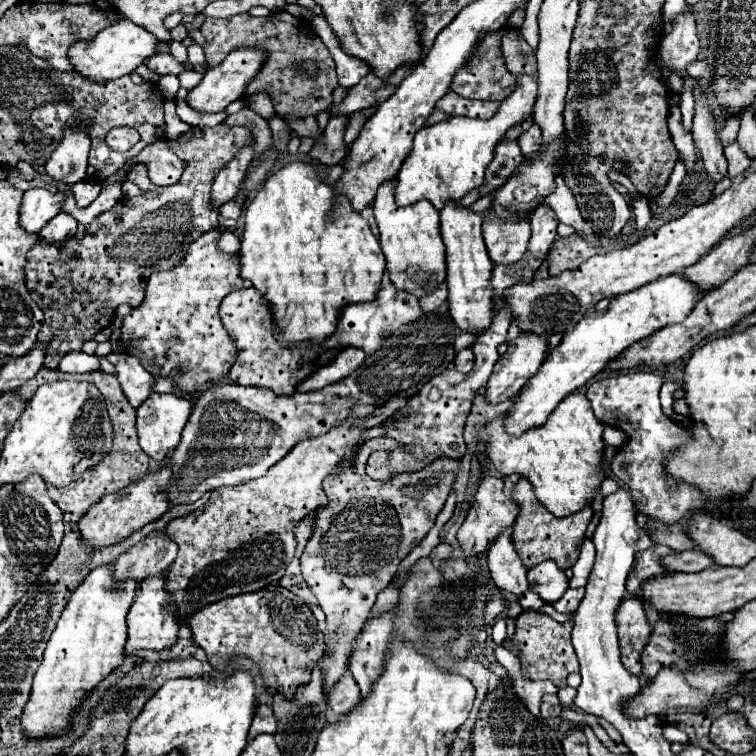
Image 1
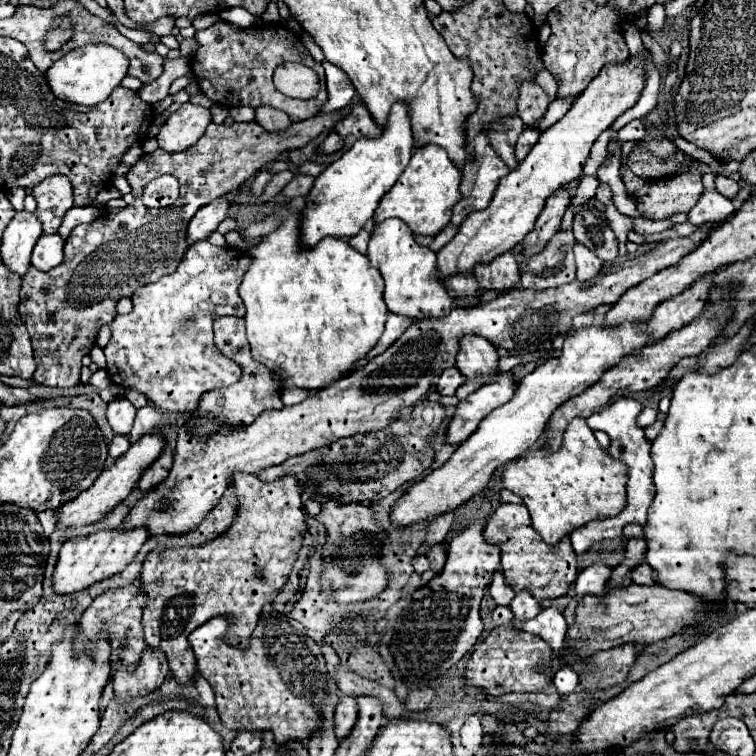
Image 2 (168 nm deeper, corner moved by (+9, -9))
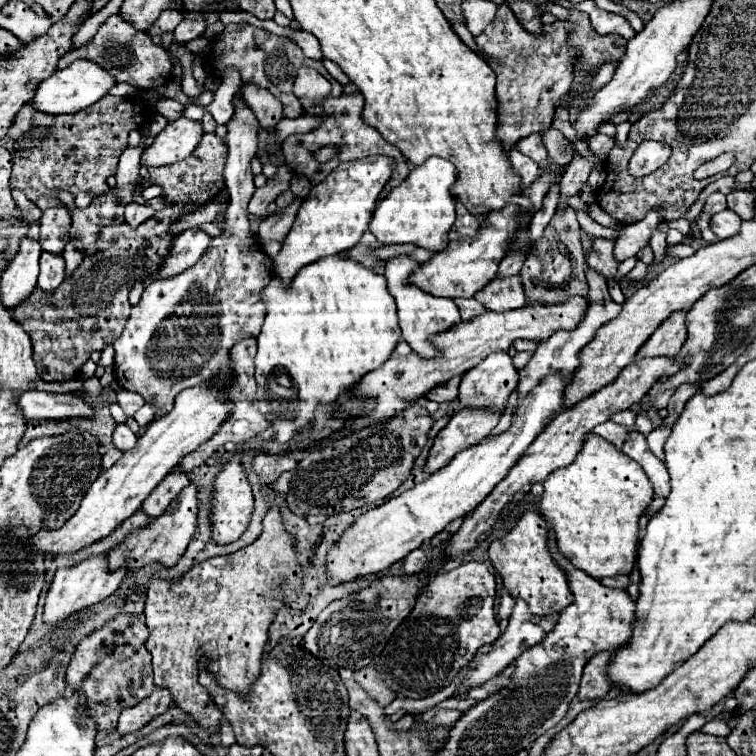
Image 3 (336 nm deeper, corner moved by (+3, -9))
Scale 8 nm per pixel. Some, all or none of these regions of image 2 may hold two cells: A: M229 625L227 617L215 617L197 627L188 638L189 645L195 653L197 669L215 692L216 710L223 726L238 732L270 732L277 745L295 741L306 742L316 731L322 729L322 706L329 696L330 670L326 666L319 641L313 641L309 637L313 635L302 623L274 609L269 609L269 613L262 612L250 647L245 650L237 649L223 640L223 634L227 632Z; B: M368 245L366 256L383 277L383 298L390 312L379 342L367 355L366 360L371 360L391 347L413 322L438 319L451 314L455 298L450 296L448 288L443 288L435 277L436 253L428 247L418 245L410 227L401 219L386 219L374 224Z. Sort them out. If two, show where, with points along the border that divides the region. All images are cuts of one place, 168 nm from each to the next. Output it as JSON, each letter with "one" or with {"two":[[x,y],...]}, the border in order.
{"A":"one","B":{"two":[[390,313],[401,314],[414,321]]}}

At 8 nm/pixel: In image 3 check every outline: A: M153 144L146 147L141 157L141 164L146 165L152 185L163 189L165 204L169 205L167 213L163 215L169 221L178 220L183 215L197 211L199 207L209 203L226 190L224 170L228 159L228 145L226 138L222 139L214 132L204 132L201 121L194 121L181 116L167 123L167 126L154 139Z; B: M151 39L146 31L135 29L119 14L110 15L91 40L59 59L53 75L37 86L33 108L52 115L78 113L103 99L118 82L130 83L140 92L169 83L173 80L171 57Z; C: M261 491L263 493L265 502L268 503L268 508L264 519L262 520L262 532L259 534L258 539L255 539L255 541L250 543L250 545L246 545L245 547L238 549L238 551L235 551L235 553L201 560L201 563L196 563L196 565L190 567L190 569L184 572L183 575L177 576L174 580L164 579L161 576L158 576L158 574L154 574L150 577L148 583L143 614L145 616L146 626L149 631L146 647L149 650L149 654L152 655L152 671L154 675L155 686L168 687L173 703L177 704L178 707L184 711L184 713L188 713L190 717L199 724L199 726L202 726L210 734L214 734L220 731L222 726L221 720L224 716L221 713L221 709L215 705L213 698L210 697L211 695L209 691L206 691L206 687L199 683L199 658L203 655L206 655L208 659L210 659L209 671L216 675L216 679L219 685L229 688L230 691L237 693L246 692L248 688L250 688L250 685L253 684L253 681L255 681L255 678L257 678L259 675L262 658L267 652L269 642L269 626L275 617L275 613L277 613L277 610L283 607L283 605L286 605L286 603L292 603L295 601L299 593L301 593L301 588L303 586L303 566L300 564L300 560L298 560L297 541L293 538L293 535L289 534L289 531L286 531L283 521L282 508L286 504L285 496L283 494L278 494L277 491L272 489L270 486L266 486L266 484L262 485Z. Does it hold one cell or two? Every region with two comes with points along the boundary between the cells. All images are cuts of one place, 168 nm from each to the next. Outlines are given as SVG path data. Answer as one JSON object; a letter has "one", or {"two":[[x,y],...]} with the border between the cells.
{"A":{"two":[[204,132],[193,150],[181,160],[147,167]]},"B":{"two":[[56,69],[66,66],[76,58],[88,58],[104,67],[118,81]]},"C":"one"}

